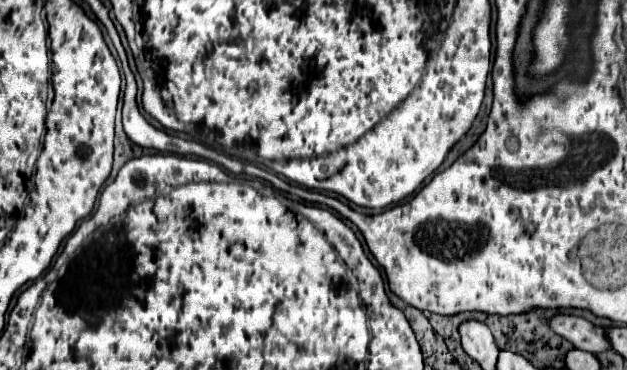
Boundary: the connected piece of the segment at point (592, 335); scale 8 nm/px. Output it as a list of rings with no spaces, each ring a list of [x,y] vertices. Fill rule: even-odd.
[[[554,315],[550,321],[550,329],[568,339],[574,347],[590,353],[606,351],[610,349],[610,343],[606,339],[606,333],[602,327],[592,325],[590,321],[576,317],[576,315]]]

